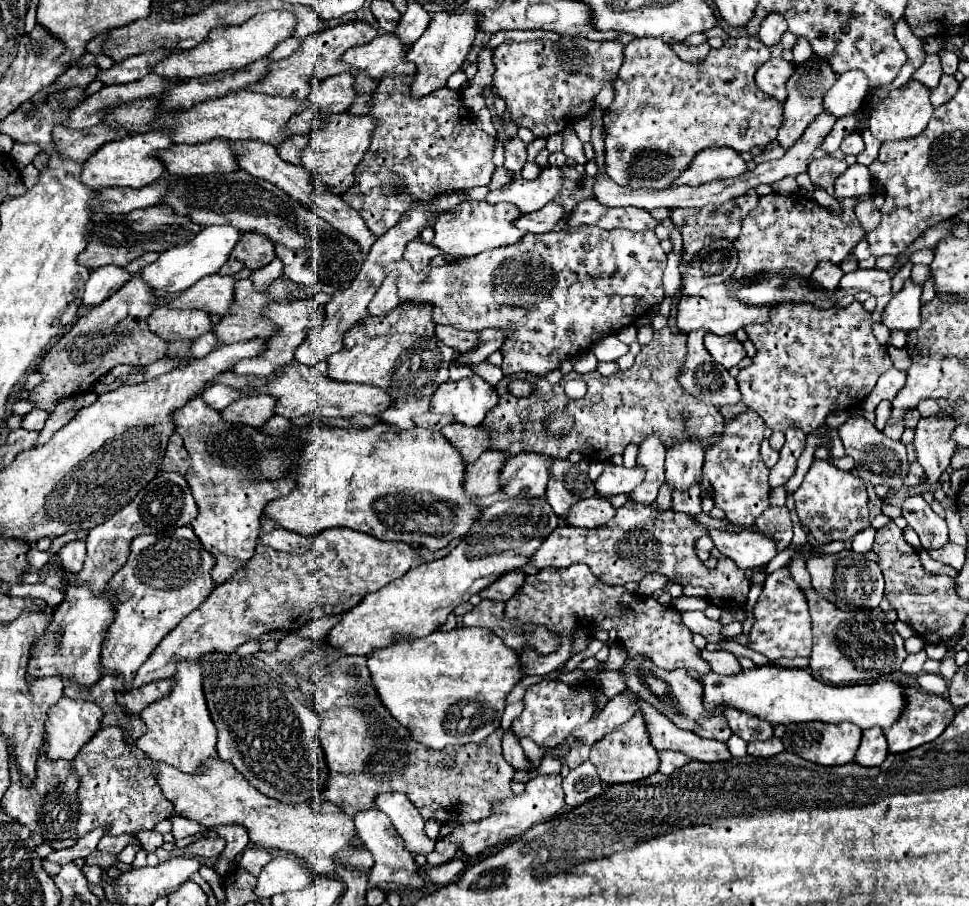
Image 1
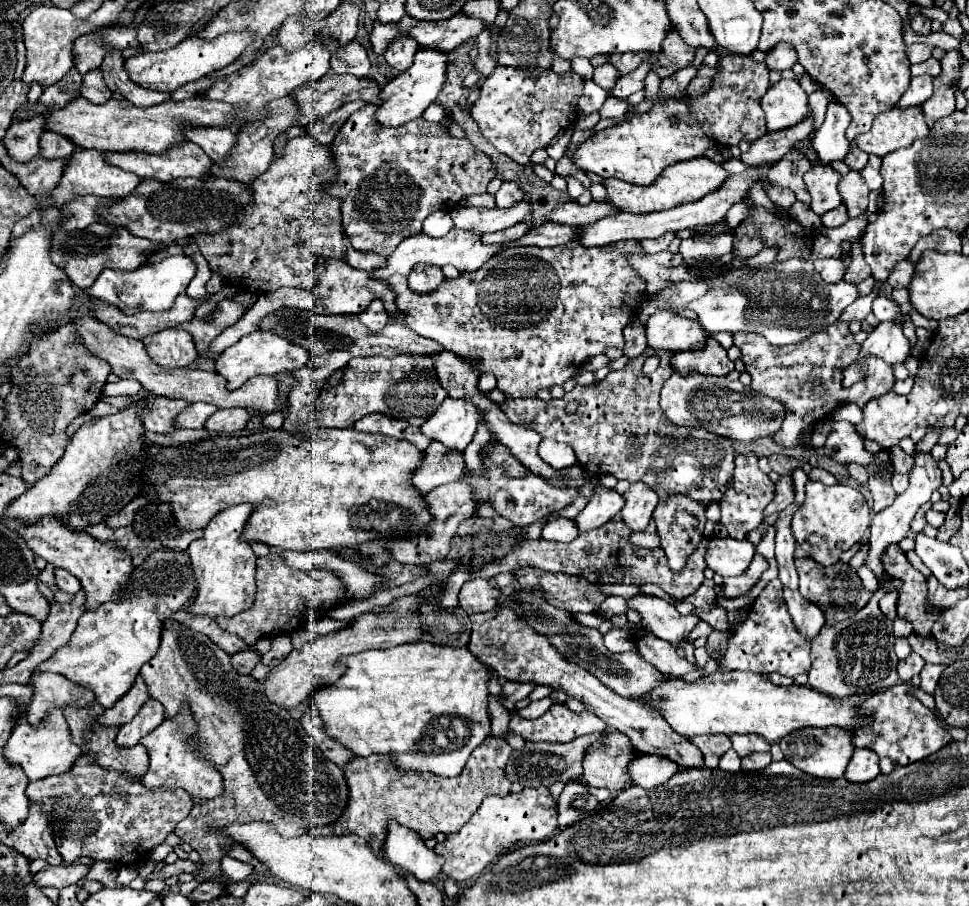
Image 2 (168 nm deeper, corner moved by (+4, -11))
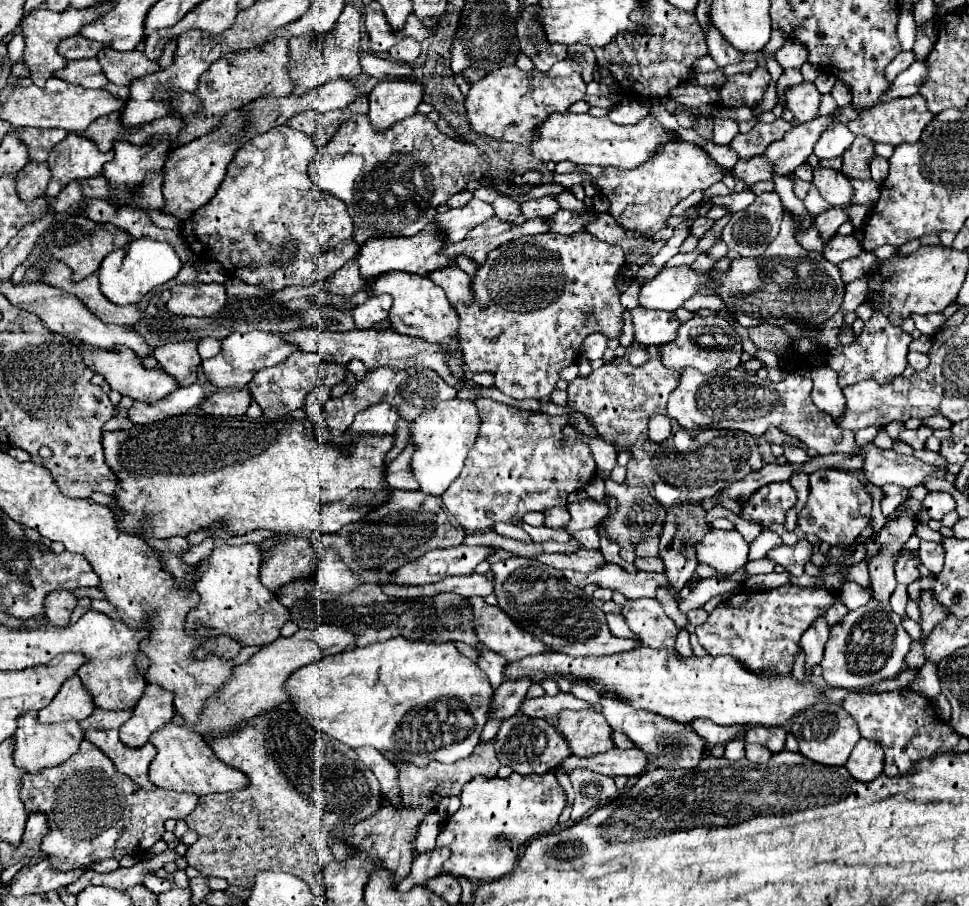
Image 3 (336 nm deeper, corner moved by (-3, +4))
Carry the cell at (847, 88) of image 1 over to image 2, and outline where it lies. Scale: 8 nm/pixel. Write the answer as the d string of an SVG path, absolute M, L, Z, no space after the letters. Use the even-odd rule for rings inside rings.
M831 101L825 123L821 125L821 129L817 131L817 135L813 139L813 149L817 151L817 161L833 163L833 161L841 161L847 157L847 153L851 149L851 143L845 139L845 131L849 127L849 123L851 123L849 111L841 103Z

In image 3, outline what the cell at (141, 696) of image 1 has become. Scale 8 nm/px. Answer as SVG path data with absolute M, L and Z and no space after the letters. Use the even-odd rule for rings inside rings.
M148 684L146 690L144 690L144 694L142 694L142 698L140 698L140 700L136 702L136 706L134 706L132 718L130 718L126 724L120 726L120 740L122 740L126 746L142 746L142 744L146 744L148 738L150 738L150 734L152 734L160 724L166 724L166 722L172 720L172 716L174 716L174 704L172 704L172 700L174 700L174 694L172 694L170 690L164 690L164 688L160 688L160 686Z

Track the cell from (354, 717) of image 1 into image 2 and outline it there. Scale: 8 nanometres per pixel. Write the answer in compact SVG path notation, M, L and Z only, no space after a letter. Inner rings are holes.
M489 737L485 743L481 743L481 747L477 747L477 751L473 751L463 773L451 779L419 771L399 773L385 755L357 757L343 769L349 785L349 805L345 815L335 825L335 833L355 833L363 837L371 851L383 859L389 831L387 827L391 821L413 829L417 835L421 835L421 839L435 837L439 831L445 835L449 831L459 831L459 827L465 825L477 811L483 797L509 793L511 783L503 773L509 755L511 747L505 739Z

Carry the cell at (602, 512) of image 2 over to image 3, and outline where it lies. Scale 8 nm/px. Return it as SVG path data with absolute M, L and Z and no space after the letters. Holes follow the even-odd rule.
M578 500L574 504L568 504L572 520L568 522L568 530L584 530L594 528L598 522L602 522L608 516L608 504L596 502L596 500Z

